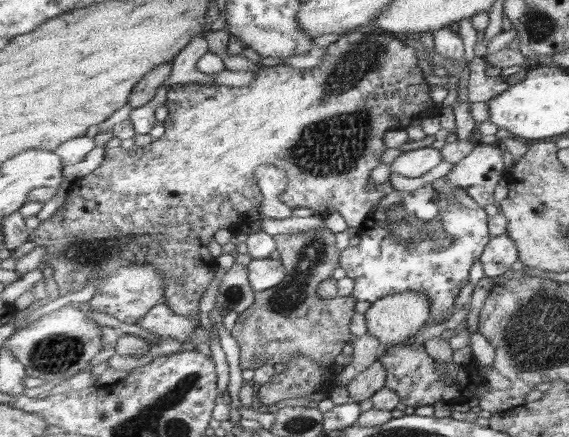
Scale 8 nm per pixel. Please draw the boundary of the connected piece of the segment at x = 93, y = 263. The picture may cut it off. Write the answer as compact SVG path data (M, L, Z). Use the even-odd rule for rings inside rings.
M350 32L341 35L336 42L326 48L324 58L318 66L310 66L311 68L300 70L288 66L288 64L275 63L273 66L264 67L258 70L256 78L250 84L239 88L232 86L202 86L198 83L190 85L180 85L167 90L167 102L165 107L169 110L169 115L164 121L166 132L158 140L152 140L144 146L132 145L128 148L122 146L112 147L104 152L104 159L101 165L92 173L73 181L68 196L65 197L63 204L49 218L42 221L29 236L29 246L42 246L45 248L43 256L43 266L52 266L54 279L60 294L70 294L70 292L78 292L86 286L88 276L96 276L98 280L106 278L109 274L120 270L127 264L133 262L141 262L144 264L153 264L157 271L164 277L165 288L167 288L164 302L167 303L175 314L186 316L186 318L198 318L200 314L200 300L204 296L204 292L208 290L210 282L214 280L216 274L216 261L214 256L210 254L208 246L215 238L215 234L226 228L232 230L239 221L245 216L245 212L250 212L252 208L259 208L263 203L263 192L258 187L257 172L264 165L274 166L284 170L290 178L287 190L279 199L285 202L290 208L310 208L317 210L321 214L340 214L348 226L361 228L369 218L370 212L374 210L376 204L380 202L382 196L372 195L375 193L373 188L368 186L370 181L370 172L380 166L380 158L386 152L386 144L384 144L384 132L386 130L400 130L422 124L426 118L437 116L436 110L441 104L434 103L430 98L429 85L424 80L423 73L418 66L417 51L404 44L402 40L398 40L396 36L382 36L382 34L360 34L360 32Z

